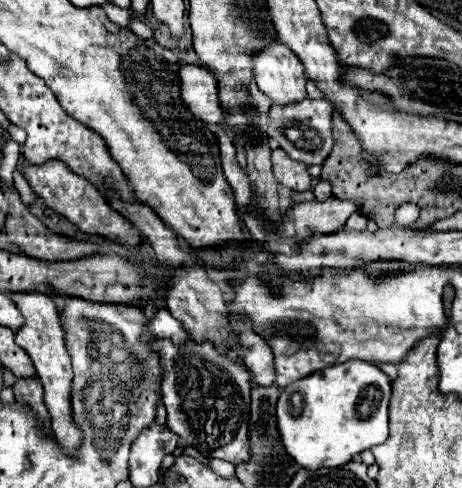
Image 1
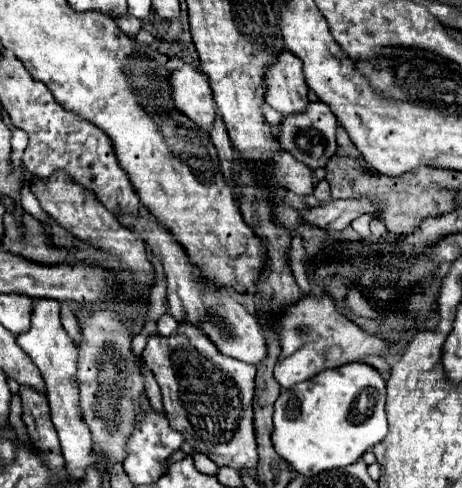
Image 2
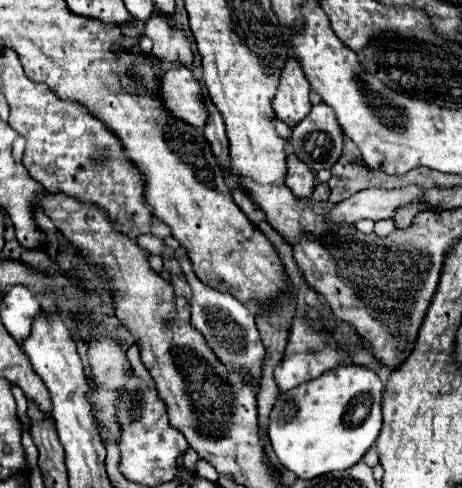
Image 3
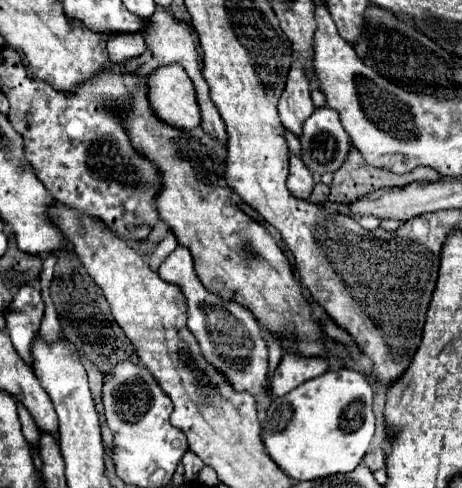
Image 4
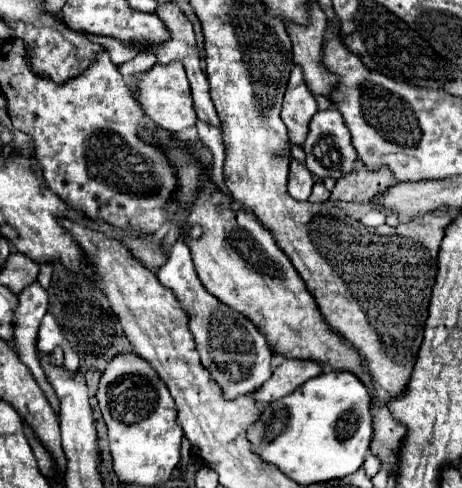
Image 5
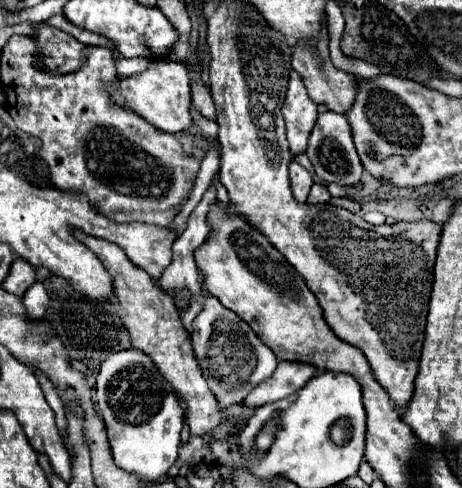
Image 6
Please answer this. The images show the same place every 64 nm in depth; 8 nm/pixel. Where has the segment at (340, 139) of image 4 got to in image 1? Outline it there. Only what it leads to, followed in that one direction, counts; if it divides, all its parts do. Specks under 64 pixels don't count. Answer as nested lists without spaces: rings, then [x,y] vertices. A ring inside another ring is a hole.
[[[302,100],[290,106],[272,106],[268,116],[268,130],[266,136],[272,138],[288,156],[308,166],[322,164],[328,154],[332,152],[332,112],[334,106],[328,100]]]

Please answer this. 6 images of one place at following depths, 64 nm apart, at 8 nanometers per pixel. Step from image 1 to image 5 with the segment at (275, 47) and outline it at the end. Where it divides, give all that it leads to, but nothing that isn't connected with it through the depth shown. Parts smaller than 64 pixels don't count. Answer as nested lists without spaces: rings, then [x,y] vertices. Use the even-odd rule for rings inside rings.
[[[294,66],[290,80],[288,80],[284,104],[282,104],[282,120],[288,126],[290,144],[296,144],[296,146],[304,144],[310,120],[316,112],[318,112],[316,100],[308,92],[308,86],[304,84],[300,68]]]

